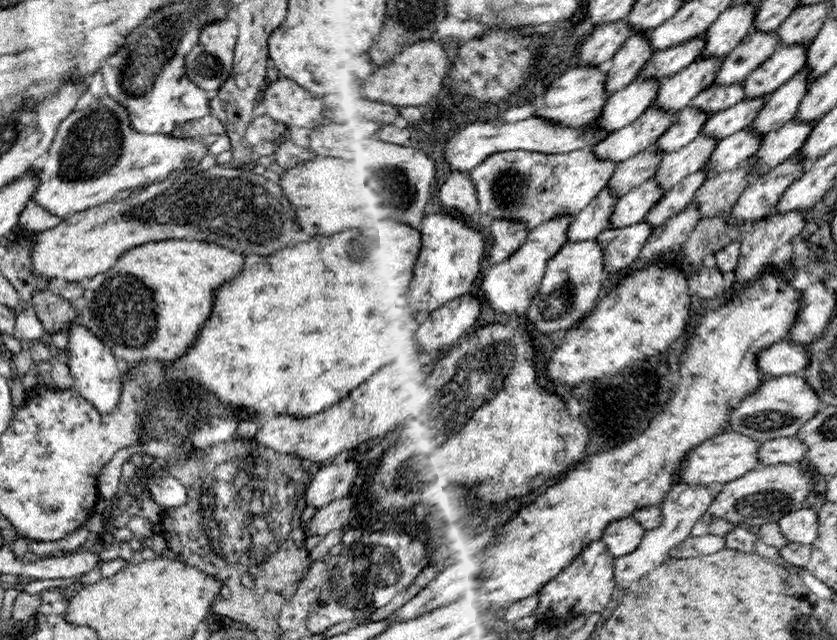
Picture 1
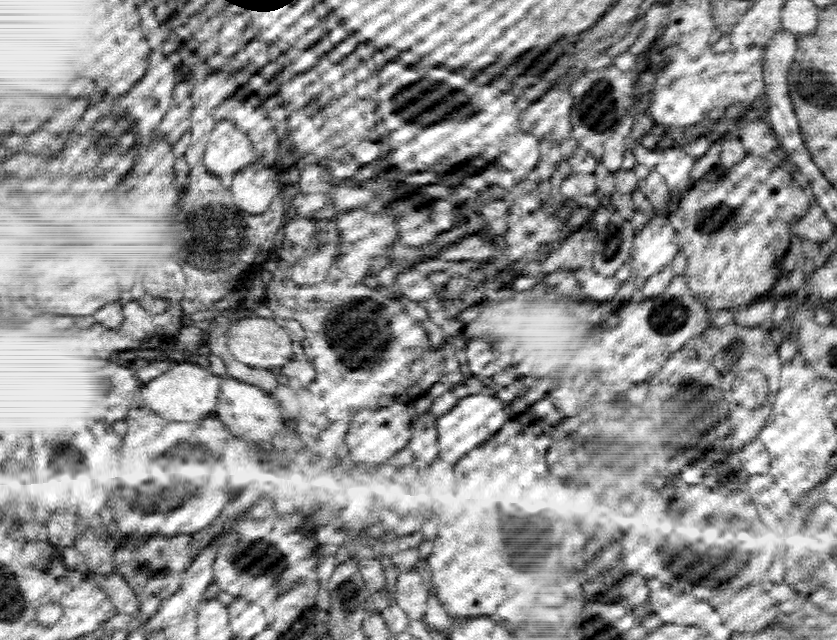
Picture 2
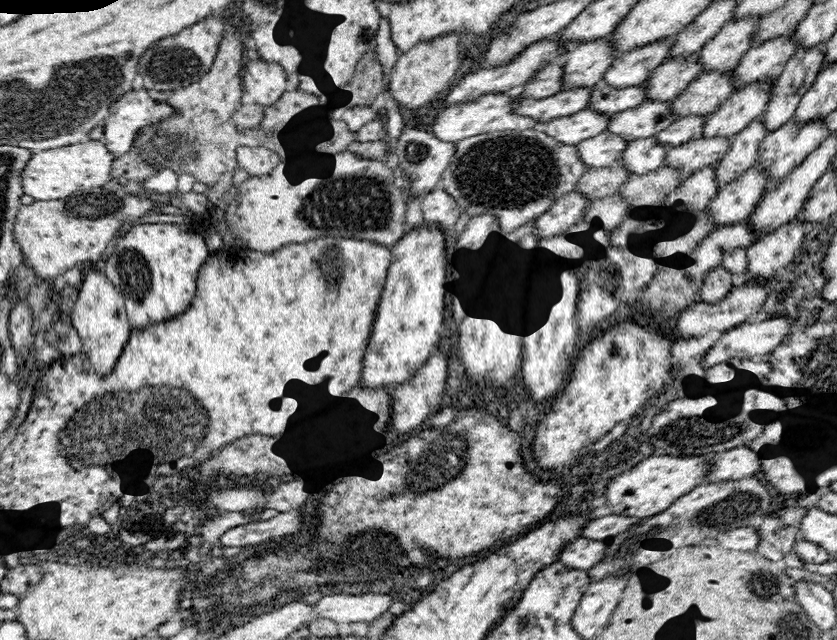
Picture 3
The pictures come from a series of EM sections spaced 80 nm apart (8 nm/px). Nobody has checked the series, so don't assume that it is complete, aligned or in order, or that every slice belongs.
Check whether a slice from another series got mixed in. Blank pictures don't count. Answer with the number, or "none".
2

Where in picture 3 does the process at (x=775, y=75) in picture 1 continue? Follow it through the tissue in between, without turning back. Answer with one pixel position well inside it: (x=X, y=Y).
(x=749, y=103)

